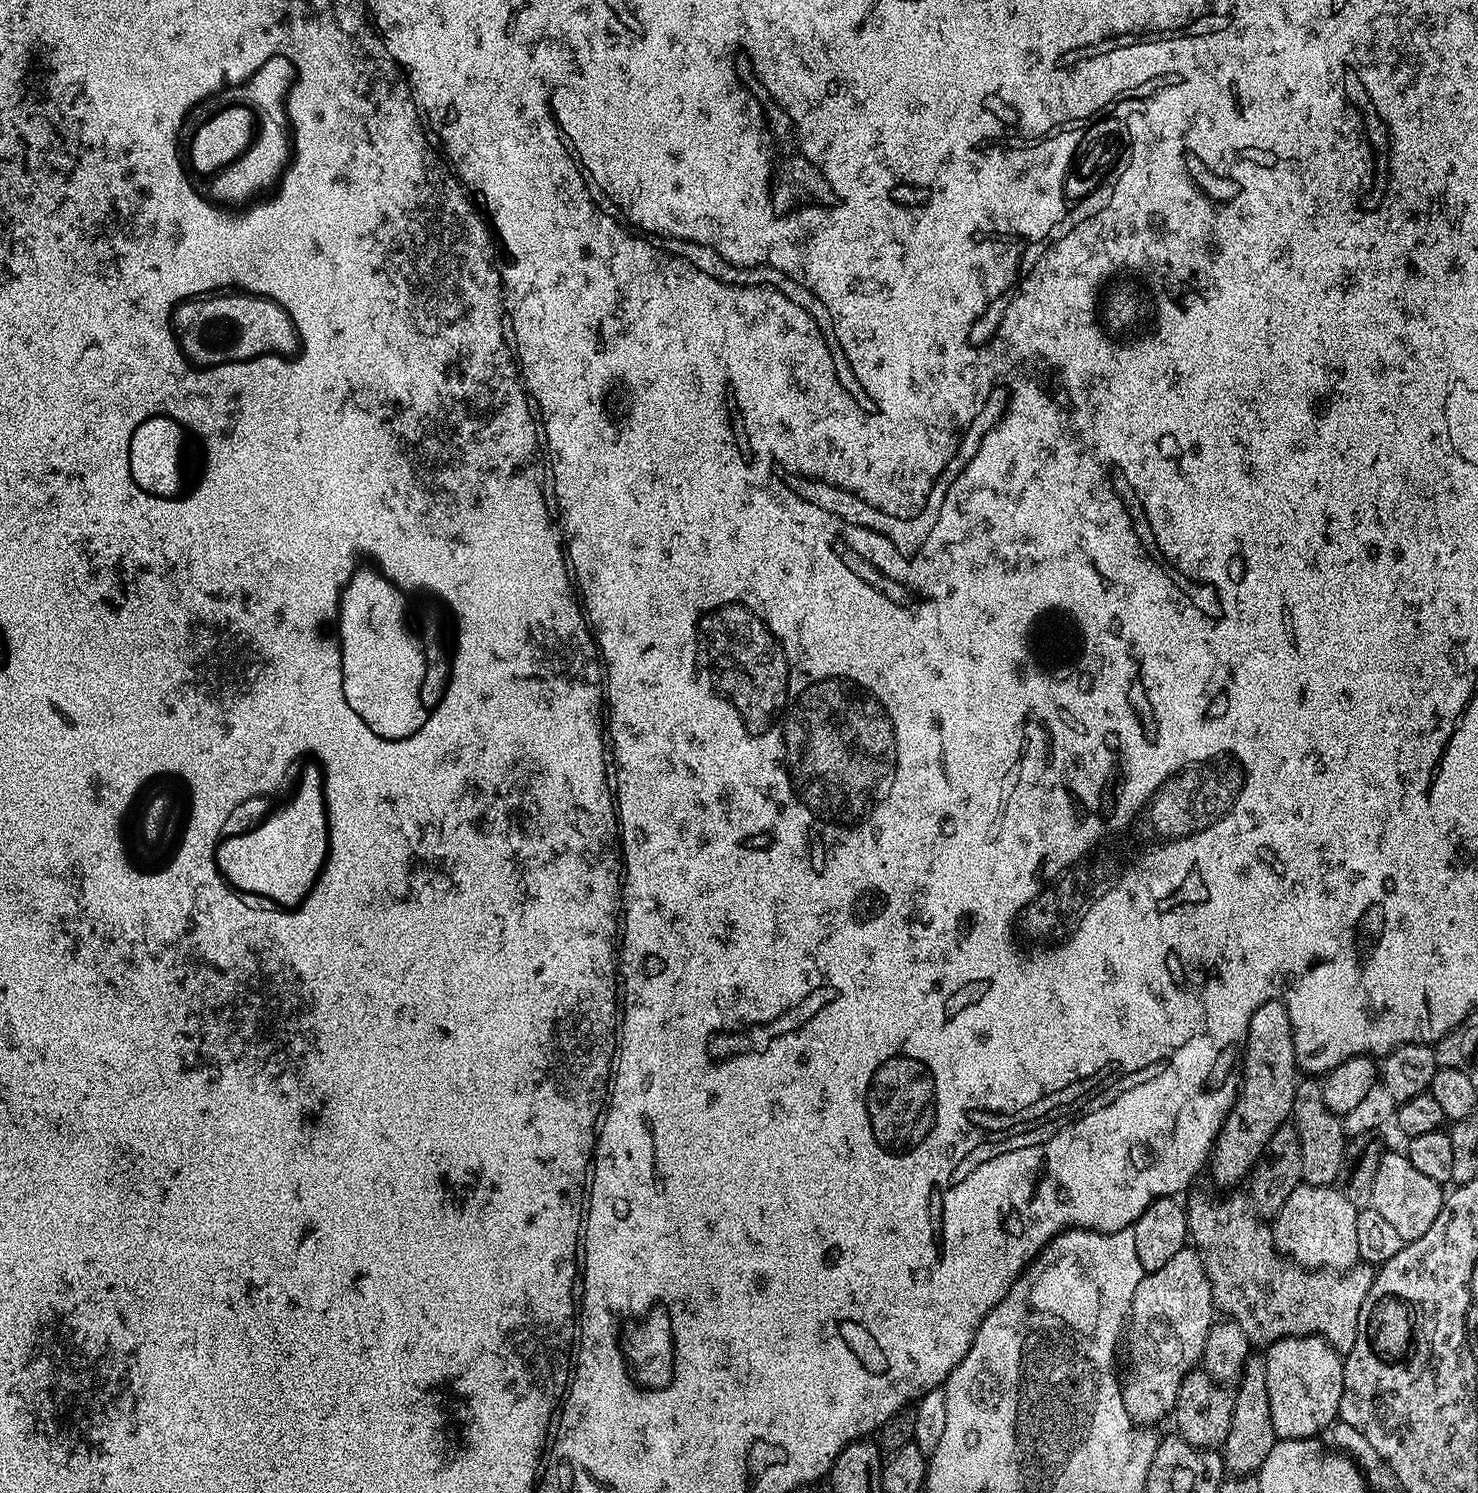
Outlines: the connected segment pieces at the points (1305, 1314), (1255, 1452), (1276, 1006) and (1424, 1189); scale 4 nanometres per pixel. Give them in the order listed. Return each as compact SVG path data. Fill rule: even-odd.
M1195 1192L1186 1200L1188 1230L1191 1243L1204 1261L1204 1273L1208 1275L1215 1311L1235 1322L1252 1346L1267 1346L1291 1336L1320 1336L1337 1352L1347 1354L1358 1338L1358 1314L1362 1302L1366 1302L1377 1269L1371 1264L1358 1262L1346 1272L1305 1270L1277 1253L1271 1227L1256 1215L1247 1195L1224 1194L1221 1200L1215 1200L1204 1192Z
M1260 1354L1249 1355L1244 1363L1244 1373L1240 1375L1234 1388L1230 1434L1226 1434L1222 1445L1225 1469L1233 1477L1250 1476L1259 1473L1262 1462L1266 1462L1270 1450L1276 1445L1274 1426L1270 1422L1269 1395L1266 1394L1266 1366Z
M1267 1000L1264 1004L1254 1009L1248 1017L1246 1039L1242 1045L1242 1071L1238 1076L1238 1091L1236 1101L1216 1136L1210 1153L1210 1172L1212 1180L1220 1190L1228 1190L1231 1184L1236 1184L1240 1179L1247 1177L1260 1161L1262 1150L1266 1150L1266 1142L1270 1142L1270 1134L1278 1130L1292 1115L1292 1103L1298 1083L1298 1065L1296 1062L1296 1042L1292 1038L1292 1023L1288 1011L1278 1000Z
M1388 1150L1381 1156L1380 1165L1374 1174L1371 1207L1376 1208L1378 1214L1382 1214L1382 1218L1386 1218L1386 1222L1390 1222L1390 1226L1394 1226L1397 1234L1407 1242L1422 1238L1422 1234L1430 1230L1434 1218L1438 1218L1442 1210L1445 1195L1445 1189L1434 1182L1434 1178L1426 1178L1426 1174L1414 1170L1407 1155L1400 1153L1399 1156Z

